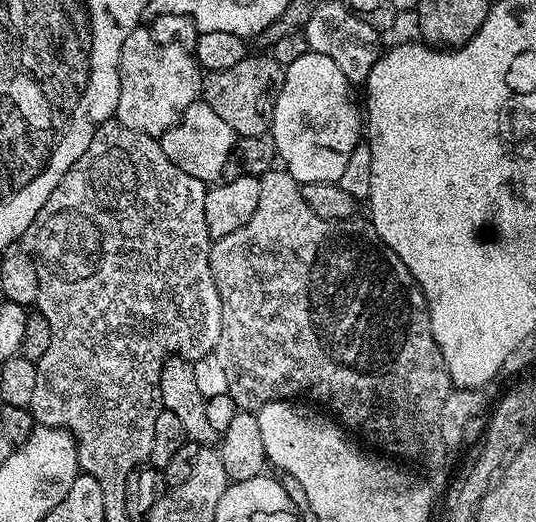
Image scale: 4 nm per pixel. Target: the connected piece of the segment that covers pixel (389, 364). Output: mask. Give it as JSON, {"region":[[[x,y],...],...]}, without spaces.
{"region":[[[271,168],[264,174],[259,176],[260,187],[258,188],[258,208],[254,208],[254,216],[250,216],[250,220],[246,220],[246,224],[242,224],[242,228],[238,228],[238,232],[230,232],[230,236],[222,236],[215,239],[212,244],[212,250],[208,254],[210,256],[210,268],[214,276],[214,284],[218,288],[218,296],[221,300],[222,312],[222,330],[218,336],[218,344],[214,351],[215,362],[221,365],[222,371],[226,374],[226,384],[228,385],[228,394],[234,400],[234,404],[240,410],[257,411],[267,402],[275,402],[277,400],[311,400],[313,403],[321,402],[324,406],[329,406],[334,413],[340,417],[339,425],[345,431],[353,430],[360,438],[365,438],[372,446],[377,446],[379,453],[384,456],[391,456],[393,459],[401,460],[405,458],[408,462],[417,462],[420,466],[440,466],[444,462],[444,457],[449,457],[450,451],[444,447],[442,440],[442,428],[440,424],[440,413],[446,404],[446,396],[452,393],[454,387],[450,376],[446,372],[446,364],[442,360],[442,352],[438,348],[438,344],[432,335],[432,322],[428,318],[428,302],[424,298],[424,293],[420,291],[420,285],[414,280],[414,276],[406,268],[406,264],[402,264],[400,257],[393,252],[383,240],[376,235],[376,230],[372,227],[371,221],[349,220],[347,222],[331,222],[322,216],[318,216],[318,212],[314,212],[314,208],[310,208],[310,204],[306,204],[306,200],[302,200],[302,192],[300,191],[301,183],[295,182],[283,168]]]}

